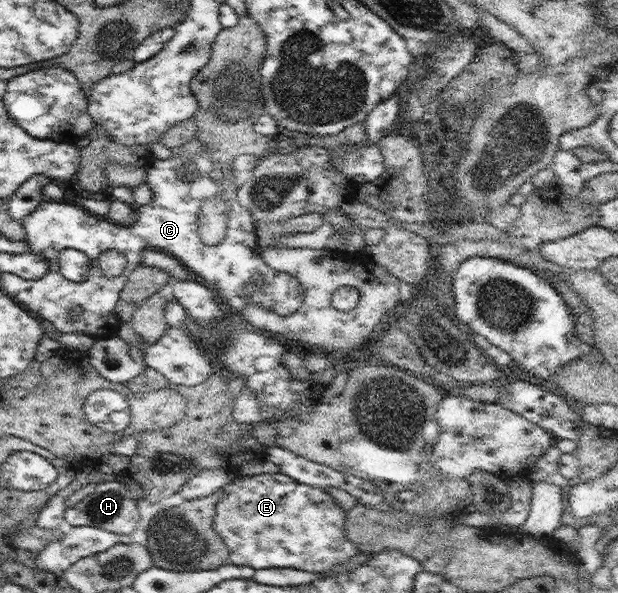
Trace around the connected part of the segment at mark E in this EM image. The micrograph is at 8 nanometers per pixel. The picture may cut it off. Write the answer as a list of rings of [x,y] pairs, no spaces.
[[[278,472],[235,477],[227,486],[221,488],[219,493],[222,495],[216,504],[214,529],[230,550],[230,562],[233,564],[250,566],[255,570],[275,566],[313,573],[327,572],[360,553],[358,546],[346,537],[346,510],[342,510],[322,488],[297,482],[294,478]]]

